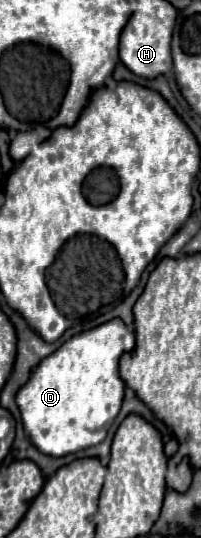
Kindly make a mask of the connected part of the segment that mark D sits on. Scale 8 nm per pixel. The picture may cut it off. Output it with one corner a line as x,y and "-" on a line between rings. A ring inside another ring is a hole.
111,319
73,335
35,367
31,379
17,393
17,405
23,427
41,453
63,457
105,439
107,425
117,417
125,391
125,383
119,377
119,359
133,347
135,333
121,319

